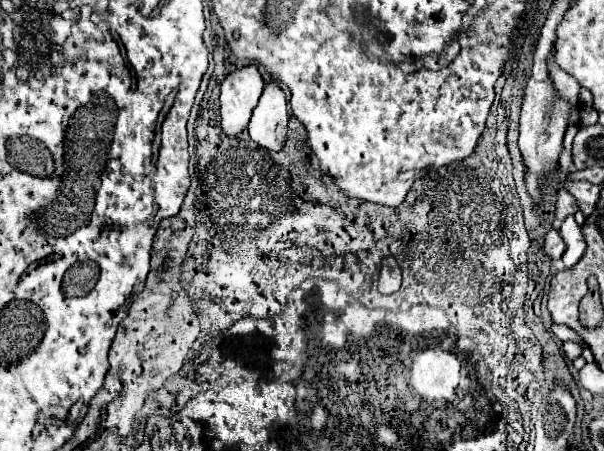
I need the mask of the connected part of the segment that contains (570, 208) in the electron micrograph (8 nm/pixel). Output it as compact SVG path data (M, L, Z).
M560 190L558 192L558 202L556 202L556 218L558 220L564 220L566 216L572 216L578 212L578 204L576 204L576 198L568 192L568 190Z

